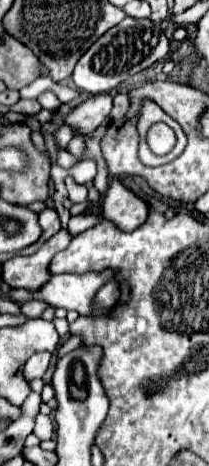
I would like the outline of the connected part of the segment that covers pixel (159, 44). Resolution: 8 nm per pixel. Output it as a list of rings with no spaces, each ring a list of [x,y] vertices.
[[[128,16],[86,50],[86,54],[78,60],[74,68],[72,80],[80,90],[88,94],[104,94],[116,88],[128,76],[138,74],[144,68],[152,66],[154,62],[168,58],[168,54],[170,54],[170,40],[166,38],[160,26],[156,26],[148,18],[138,20],[138,18]]]

